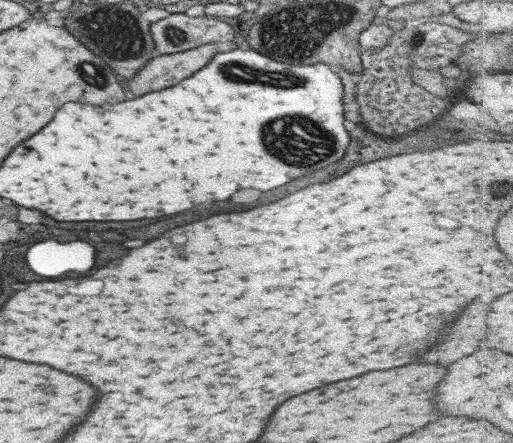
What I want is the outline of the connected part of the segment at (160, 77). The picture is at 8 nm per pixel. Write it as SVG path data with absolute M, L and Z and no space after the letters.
M212 43L191 48L187 51L158 55L153 59L147 60L130 78L121 78L121 80L128 80L128 82L124 82L124 84L126 84L126 88L128 88L128 92L130 92L132 96L142 96L142 94L146 94L146 92L162 90L162 88L168 88L170 84L176 84L178 80L188 78L193 72L204 67L213 57L213 54L217 52L218 48L215 43Z

